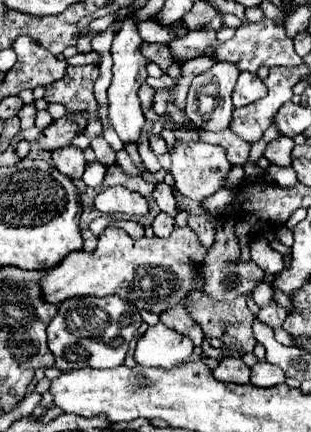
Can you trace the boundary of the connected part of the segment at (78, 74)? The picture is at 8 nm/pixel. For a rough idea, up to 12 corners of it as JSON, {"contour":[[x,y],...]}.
{"contour":[[96,65],[68,67],[46,87],[46,103],[98,121]]}

